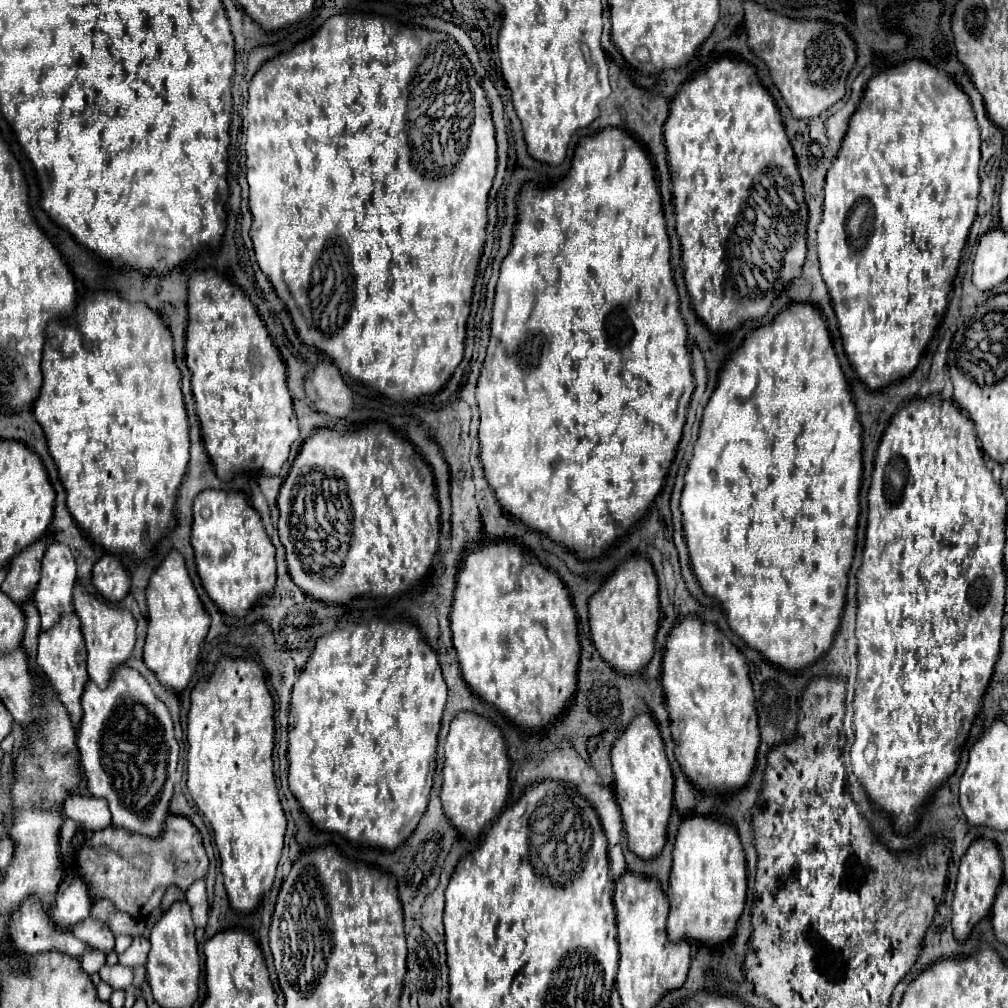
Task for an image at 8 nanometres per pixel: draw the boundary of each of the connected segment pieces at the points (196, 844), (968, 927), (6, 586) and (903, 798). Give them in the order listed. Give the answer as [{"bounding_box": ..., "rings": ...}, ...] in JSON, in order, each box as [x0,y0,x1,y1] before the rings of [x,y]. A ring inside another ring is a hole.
[{"bounding_box":[78,814,208,920],"rings":[[[170,814],[164,820],[164,832],[156,838],[114,826],[108,826],[104,832],[94,832],[78,852],[78,868],[82,878],[92,886],[92,896],[96,900],[110,900],[120,912],[144,920],[160,906],[160,892],[166,892],[168,886],[174,884],[186,890],[194,882],[206,878],[208,856],[196,826],[180,814]]]},{"bounding_box":[952,838,1002,940],"rings":[[[980,838],[980,840],[972,842],[960,860],[960,872],[958,872],[954,900],[952,900],[952,914],[954,914],[952,928],[954,928],[954,936],[958,940],[964,940],[972,932],[972,928],[984,916],[988,916],[1000,884],[1002,884],[1002,858],[1000,858],[998,846],[988,838]]]},{"bounding_box":[2,540,46,604],"rings":[[[36,540],[34,544],[26,546],[22,552],[18,552],[10,560],[8,576],[2,584],[2,592],[12,596],[16,604],[24,600],[24,596],[30,596],[36,590],[36,580],[40,576],[40,560],[44,556],[46,540]]]},{"bounding_box":[850,394,1006,830],"rings":[[[930,394],[922,400],[910,400],[908,406],[898,410],[876,450],[872,484],[868,490],[868,528],[862,566],[856,574],[856,594],[858,594],[858,614],[856,614],[856,638],[858,638],[858,686],[854,696],[854,744],[850,750],[852,770],[858,776],[860,784],[868,796],[892,814],[896,830],[908,830],[918,816],[918,810],[930,800],[934,788],[938,788],[950,774],[954,774],[960,746],[966,742],[972,720],[980,708],[980,698],[992,678],[994,664],[1000,654],[1002,638],[1002,614],[1004,614],[1004,592],[1006,592],[1006,574],[1002,566],[1002,548],[1004,548],[1004,528],[1006,528],[1006,498],[1002,488],[992,478],[990,468],[986,466],[984,452],[980,448],[972,420],[952,402],[942,400],[940,394]],[[982,578],[988,584],[988,590],[974,588],[976,580]]]}]

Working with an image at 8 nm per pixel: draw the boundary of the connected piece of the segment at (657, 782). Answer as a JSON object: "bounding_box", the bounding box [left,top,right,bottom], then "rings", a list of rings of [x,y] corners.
{"bounding_box":[610,712,674,858],"rings":[[[650,712],[638,714],[618,736],[610,752],[614,770],[614,792],[622,810],[622,822],[628,836],[628,846],[642,858],[654,858],[662,852],[666,826],[672,810],[674,778],[664,752],[664,742],[658,722]]]}

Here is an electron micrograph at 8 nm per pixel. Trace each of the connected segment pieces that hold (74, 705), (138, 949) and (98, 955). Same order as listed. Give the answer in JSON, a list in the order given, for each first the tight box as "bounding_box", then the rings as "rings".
[{"bounding_box":[36,612,88,726],"rings":[[[74,612],[62,614],[50,630],[40,632],[36,662],[38,662],[38,668],[48,676],[52,688],[58,692],[60,702],[66,706],[68,716],[70,716],[72,724],[76,726],[80,722],[80,692],[84,688],[88,672],[86,672],[86,648],[84,648],[82,628],[80,628],[80,620]]]},{"bounding_box":[118,936,150,968],"rings":[[[142,936],[136,937],[132,940],[132,944],[130,944],[128,950],[118,956],[118,962],[120,962],[122,966],[128,966],[128,968],[142,966],[142,964],[146,964],[148,950],[150,950],[150,942]]]},{"bounding_box":[80,952,106,974],"rings":[[[88,952],[80,958],[80,966],[86,974],[96,974],[106,964],[106,956],[102,952]]]}]

